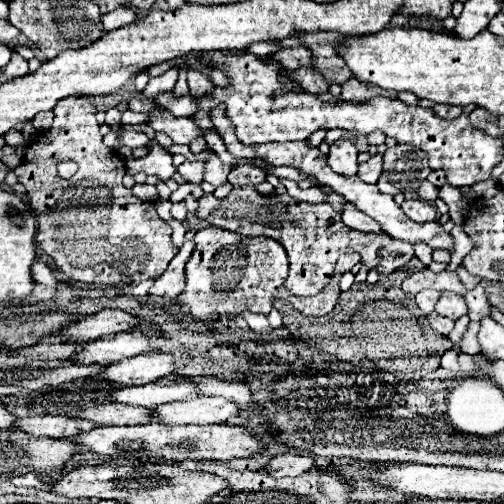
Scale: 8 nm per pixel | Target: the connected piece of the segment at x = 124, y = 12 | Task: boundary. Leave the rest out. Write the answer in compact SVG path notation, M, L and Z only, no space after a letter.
M118 8L116 12L108 12L102 16L102 30L104 34L110 32L110 30L116 30L116 28L122 28L130 22L134 22L138 16L136 12L132 12L132 8Z

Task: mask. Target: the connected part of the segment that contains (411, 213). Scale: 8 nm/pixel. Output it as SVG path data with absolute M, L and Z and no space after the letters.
M406 200L402 204L402 212L414 220L414 222L432 222L436 220L436 208L430 204L430 202L424 202L424 200Z

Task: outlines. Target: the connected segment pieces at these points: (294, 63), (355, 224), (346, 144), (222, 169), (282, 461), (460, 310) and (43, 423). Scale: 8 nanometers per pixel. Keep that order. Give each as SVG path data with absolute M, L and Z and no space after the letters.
M282 48L274 56L286 70L296 70L296 68L302 68L302 66L310 68L312 66L312 52L306 50L306 48Z
M346 204L344 212L342 212L342 222L346 226L352 226L354 230L362 230L362 232L384 232L380 228L380 224L372 218L368 218L364 212L360 212L354 204Z
M336 140L330 146L328 166L342 176L354 176L358 170L358 150L350 140Z
M210 154L210 158L206 160L206 174L204 174L204 180L210 182L212 186L222 186L222 184L228 182L230 170L232 170L232 166L222 164L216 154Z
M280 454L274 456L264 470L268 474L272 474L274 478L284 478L284 476L300 476L306 470L310 470L314 466L310 456L298 456L298 454Z
M442 292L442 298L436 304L436 312L440 316L450 318L450 320L458 320L460 316L468 314L468 306L466 306L466 300L460 294Z
M28 416L18 418L14 426L38 438L70 438L78 432L94 430L94 424L88 424L86 420L70 420L66 416Z

